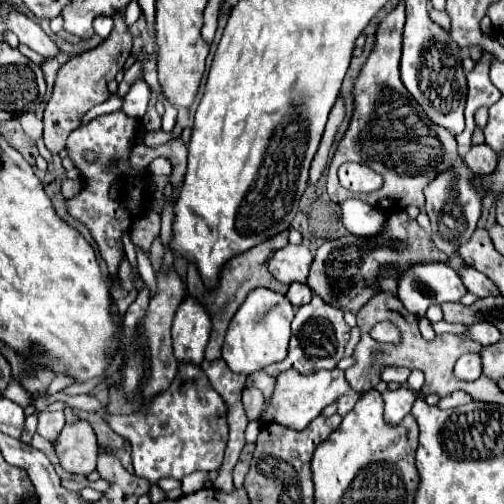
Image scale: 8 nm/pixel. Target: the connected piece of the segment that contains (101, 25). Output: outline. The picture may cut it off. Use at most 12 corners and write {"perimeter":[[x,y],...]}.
{"perimeter":[[111,17],[95,19],[95,33],[105,39],[113,29]]}

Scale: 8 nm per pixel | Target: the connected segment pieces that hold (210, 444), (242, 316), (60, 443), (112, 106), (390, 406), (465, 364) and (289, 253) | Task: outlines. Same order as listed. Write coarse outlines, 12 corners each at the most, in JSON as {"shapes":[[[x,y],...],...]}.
{"shapes":[[[181,363],[171,387],[131,415],[89,395],[49,397],[97,411],[129,439],[137,477],[217,471],[227,405],[201,367]],[[253,289],[221,359],[251,375],[287,357],[295,307]],[[65,425],[55,451],[65,471],[89,475],[99,453],[93,427]],[[111,95],[105,103],[97,105],[81,119],[87,125],[91,119],[117,111],[123,99]],[[407,387],[381,393],[385,419],[397,425],[415,403]],[[465,353],[455,363],[463,381],[481,377],[481,355]],[[285,245],[269,273],[285,283],[305,283],[313,255],[305,245]]]}

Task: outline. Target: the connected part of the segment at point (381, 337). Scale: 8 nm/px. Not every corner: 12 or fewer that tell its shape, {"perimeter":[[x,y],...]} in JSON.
{"perimeter":[[389,321],[377,323],[370,331],[380,343],[397,345],[401,341],[399,329]]}

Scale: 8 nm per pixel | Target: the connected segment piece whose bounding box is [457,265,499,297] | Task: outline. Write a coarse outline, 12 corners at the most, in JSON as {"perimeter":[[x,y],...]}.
{"perimeter":[[459,267],[457,275],[477,297],[499,295],[497,287],[473,267]]}

